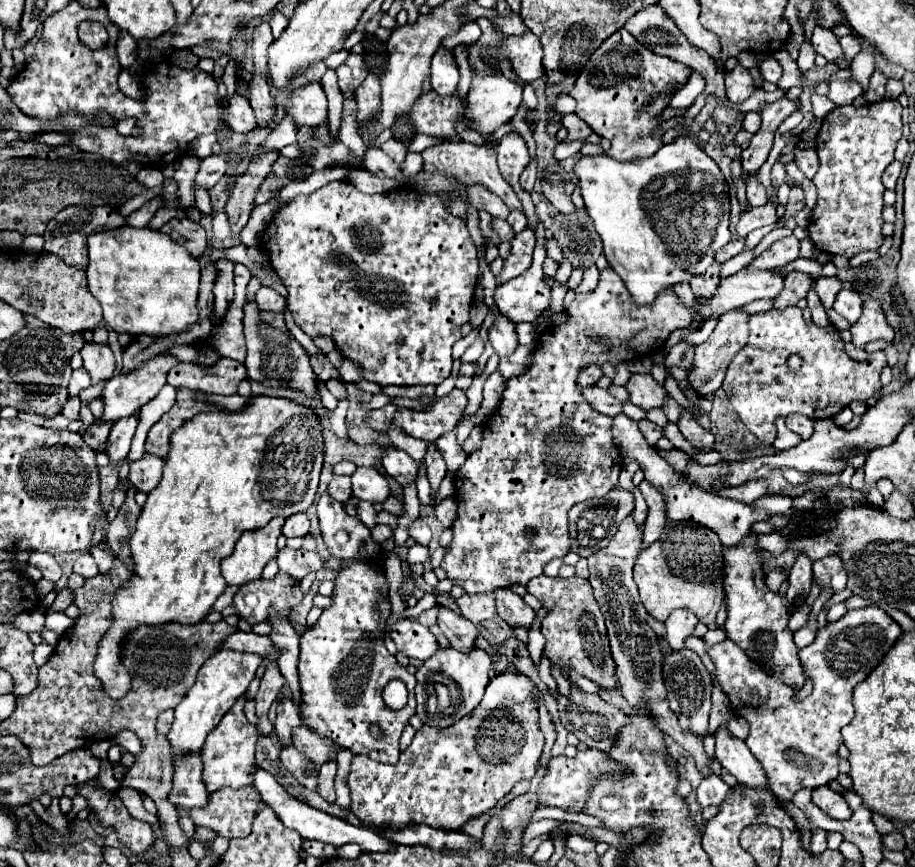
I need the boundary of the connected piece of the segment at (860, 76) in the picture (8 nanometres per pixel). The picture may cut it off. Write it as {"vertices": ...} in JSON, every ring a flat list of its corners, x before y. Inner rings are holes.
{"vertices":[[864,48,856,54,856,58,850,64,850,72,852,72,852,80,858,82,862,86,862,90,866,92,870,86,870,76,874,72,874,58,872,58,872,48]]}

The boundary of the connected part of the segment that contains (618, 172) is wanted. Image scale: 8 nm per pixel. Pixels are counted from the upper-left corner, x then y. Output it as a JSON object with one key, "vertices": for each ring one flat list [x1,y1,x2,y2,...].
{"vertices":[[676,136,674,142,644,160,618,162,606,154,584,156,574,166,574,172,582,186,584,206,602,238,604,256,612,270,624,280,636,306,650,306,660,292,672,290,676,284,688,282,694,276,702,276,706,268,716,262,714,254,732,240,728,184,716,162,688,136]]}

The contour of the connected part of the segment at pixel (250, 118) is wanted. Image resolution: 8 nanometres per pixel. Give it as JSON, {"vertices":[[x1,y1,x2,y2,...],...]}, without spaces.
{"vertices":[[240,94,228,96,228,104,224,106,224,124,230,126,234,132,252,132,256,128,254,110,248,100]]}

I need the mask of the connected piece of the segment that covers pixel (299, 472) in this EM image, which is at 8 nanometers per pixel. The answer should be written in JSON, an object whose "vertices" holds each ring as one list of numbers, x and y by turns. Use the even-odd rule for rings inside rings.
{"vertices":[[252,396,248,400,248,404,236,412,200,412,194,418,186,420,172,436,170,436,170,452,166,456,166,464,164,464,164,476,160,480,160,484,156,486,156,490,152,490,148,494,148,500,142,508,142,514,138,518,136,524,136,532,130,538,130,548,132,548,132,558,134,558,134,574,132,580,122,586,114,600,112,600,112,614,114,614,114,624,112,628,106,632,106,636,100,642,98,648,98,656,96,656,96,676,102,682,104,692,110,698,122,698,128,690,130,690,130,676,126,670,116,670,118,658,120,658,120,640,124,638,124,634,140,624,164,624,164,622,180,622,180,624,196,624,200,620,204,620,204,616,210,612,212,604,216,602,216,598,224,592,226,588,226,580,220,574,220,562,224,558,228,558,234,552,234,544,240,538,240,534,244,530,256,530,260,526,266,526,274,516,292,516,296,512,306,512,308,506,314,502,316,490,318,490,318,478,320,478,320,470,324,464,324,436,322,436,322,426,318,422,318,416,312,412,312,408,304,406,304,404,294,404,288,398,272,398,272,396]]}

